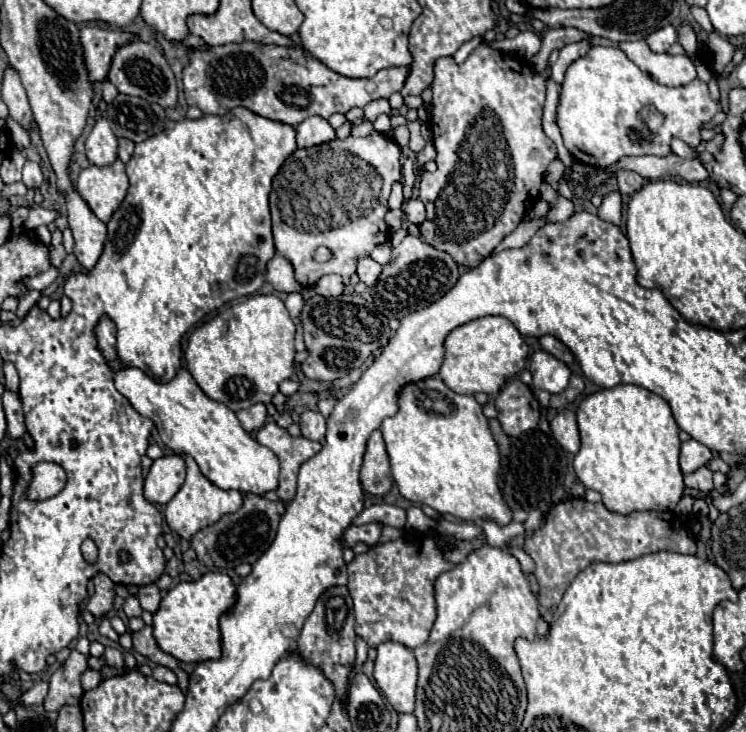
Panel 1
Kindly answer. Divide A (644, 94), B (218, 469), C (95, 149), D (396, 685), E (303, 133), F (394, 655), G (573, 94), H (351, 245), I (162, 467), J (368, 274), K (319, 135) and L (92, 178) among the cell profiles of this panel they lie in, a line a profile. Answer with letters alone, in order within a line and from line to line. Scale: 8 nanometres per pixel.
A G
B
C
D F
E K
H
I
J
L

